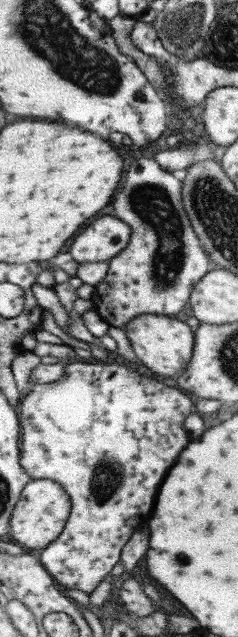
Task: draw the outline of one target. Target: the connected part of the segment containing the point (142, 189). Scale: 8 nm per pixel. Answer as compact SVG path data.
M143 158L135 162L125 178L123 188L115 196L115 214L131 227L131 242L121 254L117 254L110 260L110 270L105 280L99 283L91 298L96 312L102 319L117 328L124 328L143 315L165 315L182 317L187 304L190 304L191 294L203 280L207 272L216 268L212 260L209 260L207 252L201 248L198 233L186 211L183 203L183 181L175 178L171 172L167 172L155 159Z

